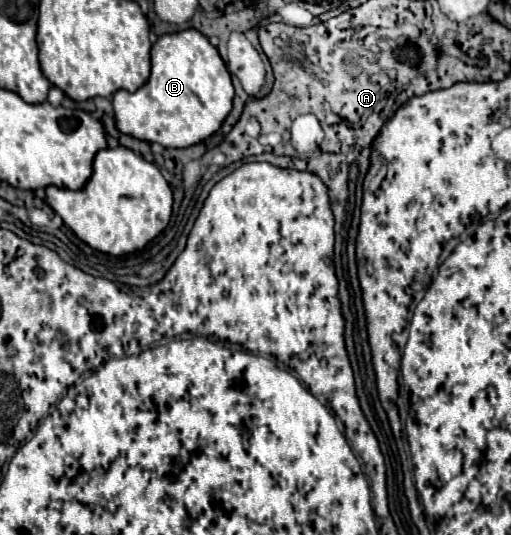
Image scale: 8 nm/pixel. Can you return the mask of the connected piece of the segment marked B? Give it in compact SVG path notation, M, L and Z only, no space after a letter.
M190 28L176 34L160 36L152 46L152 74L148 82L136 92L118 90L112 96L112 106L116 128L122 134L130 134L146 142L156 142L162 144L164 148L186 148L212 136L222 126L224 118L232 110L232 98L234 98L232 80L218 50L208 42L204 34Z

